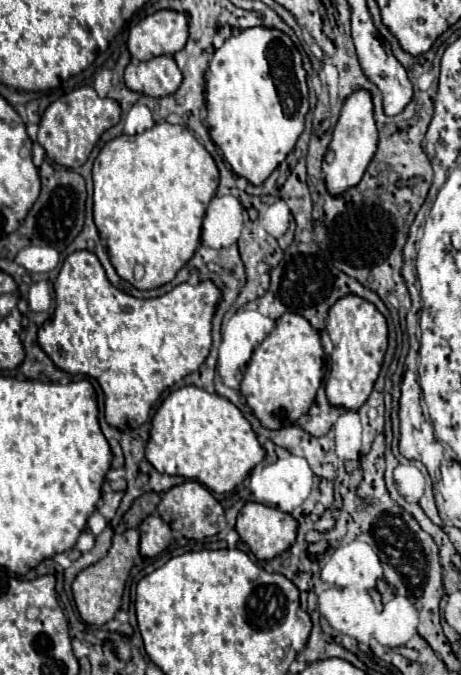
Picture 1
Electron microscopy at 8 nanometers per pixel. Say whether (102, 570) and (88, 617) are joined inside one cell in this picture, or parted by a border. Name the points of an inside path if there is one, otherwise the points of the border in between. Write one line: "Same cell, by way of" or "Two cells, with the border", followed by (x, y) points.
Same cell, by way of (95, 592)

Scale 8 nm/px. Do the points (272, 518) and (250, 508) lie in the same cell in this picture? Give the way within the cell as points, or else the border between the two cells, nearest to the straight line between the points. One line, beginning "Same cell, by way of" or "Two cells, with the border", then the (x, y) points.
Same cell, by way of (261, 515)

